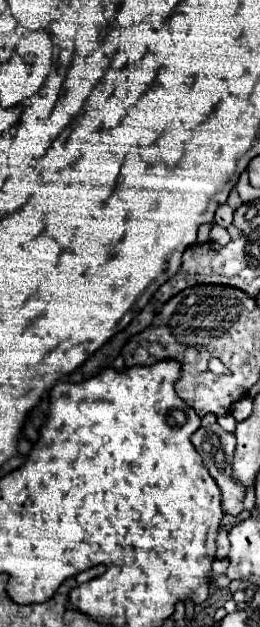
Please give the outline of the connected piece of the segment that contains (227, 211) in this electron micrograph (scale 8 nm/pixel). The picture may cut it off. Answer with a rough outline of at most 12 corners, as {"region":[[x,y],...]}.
{"region":[[225,203],[215,213],[215,223],[229,227],[233,209]]}

